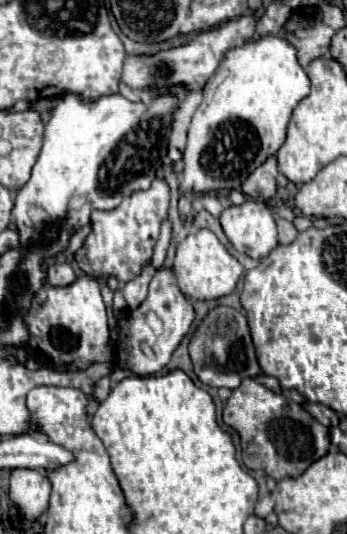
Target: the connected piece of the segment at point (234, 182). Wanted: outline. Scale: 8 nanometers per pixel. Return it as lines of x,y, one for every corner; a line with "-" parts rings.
264,36
250,40
240,48
226,52
216,74
204,86
204,98
192,116
188,128
188,144
184,150
184,172
180,176
180,214
186,218
192,214
192,192
202,194
210,190
228,192
240,190
240,184
256,170
268,156
274,156
284,144
286,126
296,104
310,94
310,80
296,58
296,50
282,38

